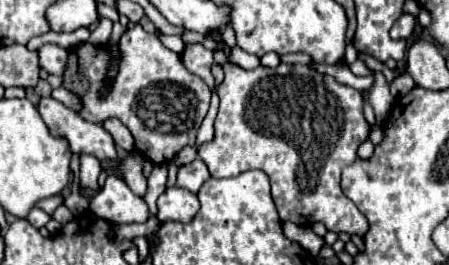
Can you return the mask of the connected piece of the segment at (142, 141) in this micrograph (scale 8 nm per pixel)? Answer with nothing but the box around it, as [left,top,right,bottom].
[63,24,211,164]

